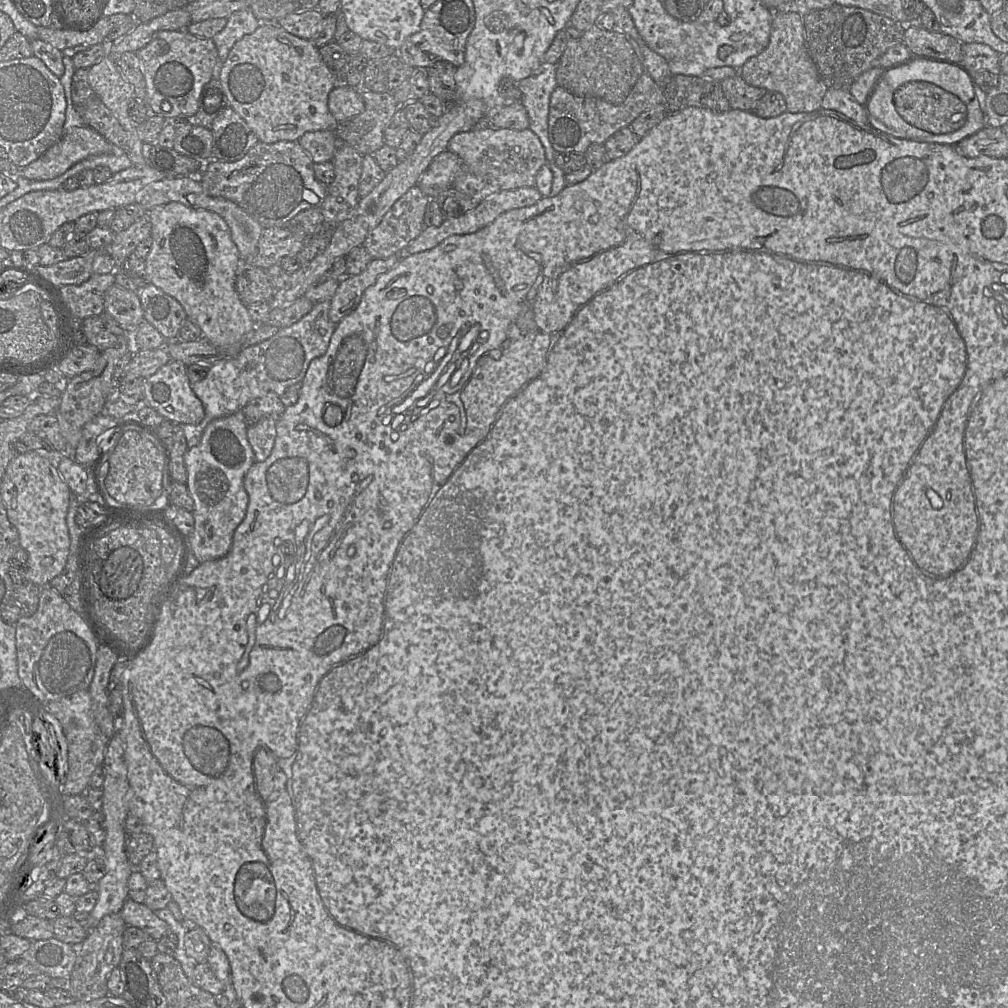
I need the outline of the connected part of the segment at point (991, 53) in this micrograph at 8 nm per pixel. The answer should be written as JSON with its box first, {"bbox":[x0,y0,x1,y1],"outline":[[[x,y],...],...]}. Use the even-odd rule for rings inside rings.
{"bbox":[960,43,1002,75],"outline":[[[982,43],[962,44],[960,64],[968,73],[978,70],[987,70],[997,75],[1002,74],[1000,69],[1001,54],[988,45]]]}

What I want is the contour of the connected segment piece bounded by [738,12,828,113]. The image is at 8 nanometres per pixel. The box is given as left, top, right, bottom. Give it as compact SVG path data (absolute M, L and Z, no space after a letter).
M795 12L774 13L768 46L759 55L749 58L738 71L742 79L749 85L782 94L786 102L786 109L791 113L819 110L828 89L807 51L803 15Z

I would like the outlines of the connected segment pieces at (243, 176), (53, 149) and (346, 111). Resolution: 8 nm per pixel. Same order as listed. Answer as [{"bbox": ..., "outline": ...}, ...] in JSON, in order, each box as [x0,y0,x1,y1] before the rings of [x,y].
[{"bbox":[198,141,327,229],"outline":[[[280,141],[274,144],[258,142],[240,160],[235,162],[209,161],[198,175],[206,192],[237,204],[256,220],[263,229],[286,226],[298,213],[308,209],[320,209],[327,195],[327,187],[314,174],[314,162],[299,141]]]},{"bbox":[21,126,111,180],"outline":[[[90,126],[75,127],[53,144],[37,160],[21,169],[21,175],[29,180],[54,179],[81,160],[107,154],[111,143]]]},{"bbox":[328,84,365,122],"outline":[[[338,84],[329,93],[328,108],[337,122],[350,119],[365,110],[360,89]]]}]

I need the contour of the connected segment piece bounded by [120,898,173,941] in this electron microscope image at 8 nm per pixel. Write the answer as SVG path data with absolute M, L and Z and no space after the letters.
M128 898L124 902L120 914L127 926L134 926L143 930L156 941L173 933L169 925L144 903L137 903Z

